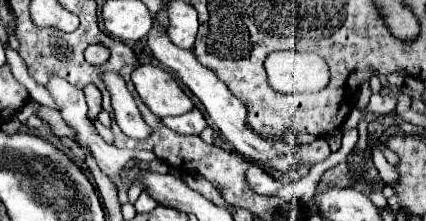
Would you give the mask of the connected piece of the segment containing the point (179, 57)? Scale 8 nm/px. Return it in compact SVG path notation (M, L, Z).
M156 23L148 35L148 47L152 51L152 55L158 59L158 63L162 63L164 67L168 67L170 71L174 71L180 81L202 101L202 105L206 107L210 119L214 121L214 125L222 131L222 135L240 151L240 155L244 155L246 159L252 159L252 161L258 161L258 163L264 163L276 171L292 171L296 167L296 155L298 155L298 149L296 147L290 147L286 143L280 143L280 141L268 141L268 139L262 139L260 135L256 135L248 125L246 125L246 107L244 103L240 103L240 99L236 99L236 95L232 95L232 91L216 77L216 73L212 73L208 67L204 67L202 63L198 63L196 55L192 51L182 51L180 47L172 45L170 39L158 31Z

